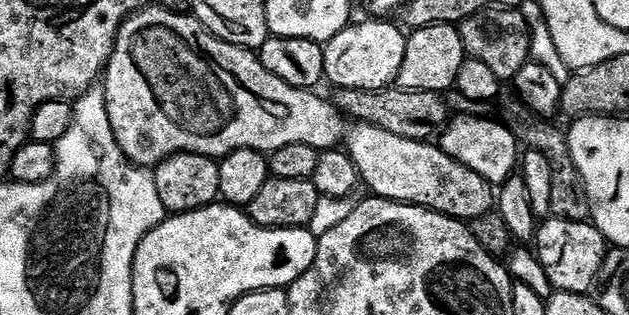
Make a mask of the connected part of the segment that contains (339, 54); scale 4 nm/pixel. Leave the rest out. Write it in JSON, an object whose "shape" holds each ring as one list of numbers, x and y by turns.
{"shape":[[366,18,363,24,351,23,336,38,325,41,325,79,331,80,334,88,355,88,375,92,389,88,398,79,398,71,404,62,407,33,382,18]]}

